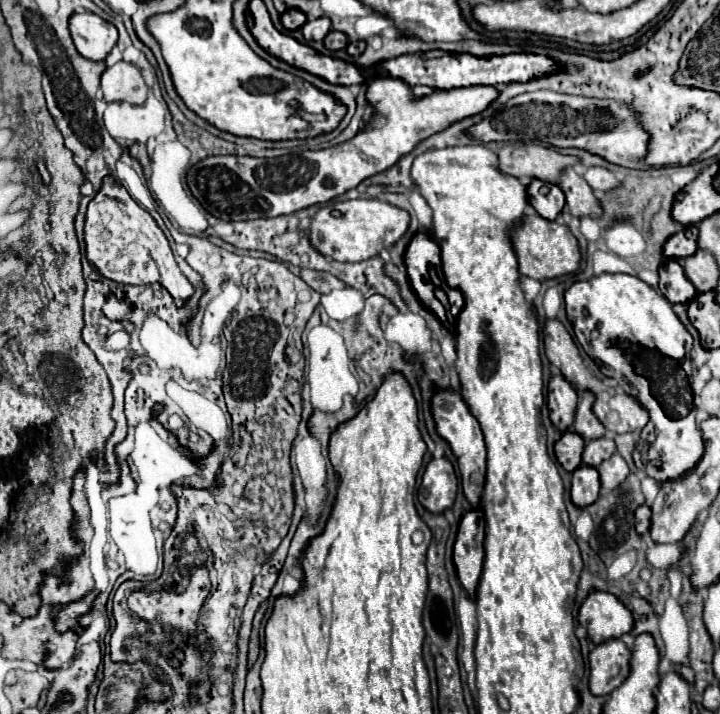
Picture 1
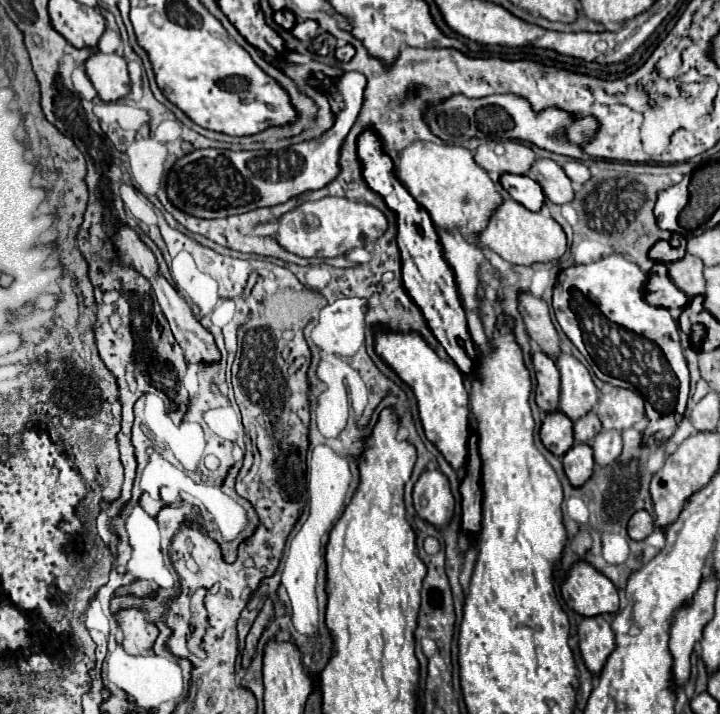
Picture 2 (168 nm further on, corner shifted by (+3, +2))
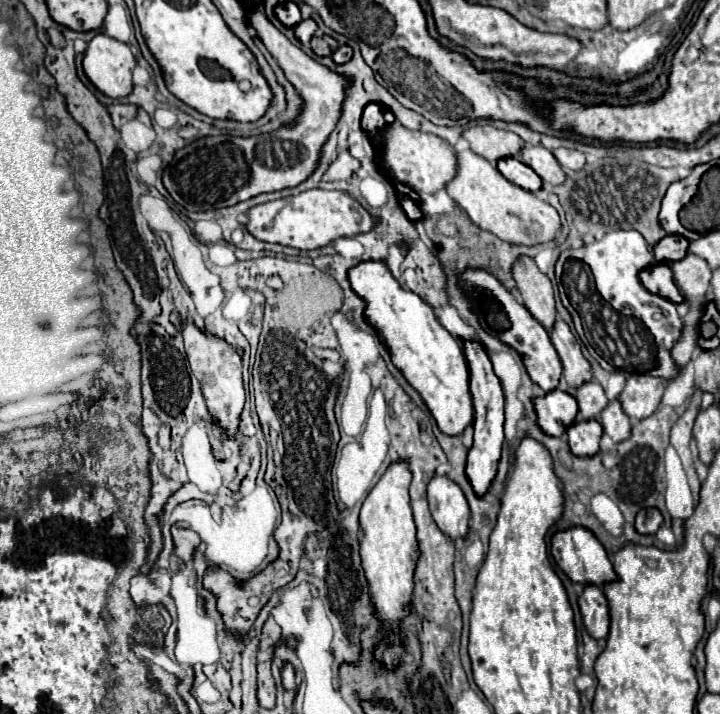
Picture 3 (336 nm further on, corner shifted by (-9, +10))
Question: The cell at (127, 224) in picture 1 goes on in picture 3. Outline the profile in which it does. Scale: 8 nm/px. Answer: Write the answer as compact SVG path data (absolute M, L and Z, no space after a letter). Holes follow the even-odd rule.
M190 322L182 324L182 336L184 336L188 364L194 372L194 376L202 384L202 392L204 392L210 416L214 420L218 420L228 430L228 434L234 434L238 428L238 416L240 416L242 406L244 406L240 354L226 340L222 340L218 336L210 336L206 330L200 330L198 326L194 326Z

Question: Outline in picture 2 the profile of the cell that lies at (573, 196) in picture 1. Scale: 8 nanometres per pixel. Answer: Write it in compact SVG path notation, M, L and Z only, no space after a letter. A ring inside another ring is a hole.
M538 158L532 164L528 176L542 186L542 192L550 202L566 204L568 200L572 200L572 182L564 174L562 166L558 166L556 162L548 158Z

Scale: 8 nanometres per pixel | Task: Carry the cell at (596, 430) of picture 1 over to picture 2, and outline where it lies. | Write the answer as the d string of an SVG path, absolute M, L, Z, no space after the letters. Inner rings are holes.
M560 352L556 356L556 366L560 370L560 404L558 410L570 420L578 420L584 412L596 406L598 388L594 386L590 372L574 356Z

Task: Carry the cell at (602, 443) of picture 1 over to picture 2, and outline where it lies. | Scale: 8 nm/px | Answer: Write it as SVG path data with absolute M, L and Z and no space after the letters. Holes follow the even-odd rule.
M590 410L588 414L584 414L582 418L578 418L574 422L574 440L576 442L588 442L592 436L596 436L596 432L600 432L602 424L596 416L594 410Z

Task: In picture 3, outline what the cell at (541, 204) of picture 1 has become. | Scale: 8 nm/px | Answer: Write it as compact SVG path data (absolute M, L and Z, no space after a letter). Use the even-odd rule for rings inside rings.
M502 158L498 162L498 170L502 172L502 176L506 180L510 180L512 184L516 184L516 186L520 186L524 190L538 192L542 188L540 176L536 176L536 172L532 172L532 168L528 168L518 158Z

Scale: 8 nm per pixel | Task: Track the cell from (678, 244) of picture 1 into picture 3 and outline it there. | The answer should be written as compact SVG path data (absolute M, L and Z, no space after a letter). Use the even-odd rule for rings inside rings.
M668 234L664 236L656 248L654 248L654 258L656 262L676 262L682 260L688 252L688 240L680 234Z

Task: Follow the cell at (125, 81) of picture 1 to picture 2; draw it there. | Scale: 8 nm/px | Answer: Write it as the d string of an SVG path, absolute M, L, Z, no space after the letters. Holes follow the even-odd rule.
M94 52L86 62L84 70L94 84L98 98L104 102L116 102L126 98L130 92L130 76L126 60L118 54Z

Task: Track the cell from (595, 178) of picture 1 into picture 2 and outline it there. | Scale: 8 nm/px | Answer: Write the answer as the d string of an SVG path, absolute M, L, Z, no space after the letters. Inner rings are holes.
M570 160L562 168L564 168L566 176L578 184L584 184L584 180L588 180L588 176L590 176L590 170L580 160Z

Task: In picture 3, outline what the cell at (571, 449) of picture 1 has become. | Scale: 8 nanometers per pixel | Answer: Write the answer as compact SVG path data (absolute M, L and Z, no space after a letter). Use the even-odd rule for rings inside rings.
M552 390L544 398L534 398L538 412L538 424L548 436L564 436L566 430L576 422L578 404L572 394Z

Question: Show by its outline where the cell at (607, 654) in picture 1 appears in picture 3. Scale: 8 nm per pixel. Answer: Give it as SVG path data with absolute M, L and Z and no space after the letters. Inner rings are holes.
M584 586L584 594L578 600L580 612L586 624L586 630L596 640L608 636L610 616L608 616L608 600L600 586Z

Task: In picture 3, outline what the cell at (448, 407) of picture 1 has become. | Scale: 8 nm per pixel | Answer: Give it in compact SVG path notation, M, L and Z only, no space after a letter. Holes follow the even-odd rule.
M360 262L348 272L352 290L368 302L366 320L376 328L388 348L392 364L420 392L438 428L448 436L460 436L474 420L470 394L470 370L460 340L448 334L432 308L414 292L398 284L384 262Z

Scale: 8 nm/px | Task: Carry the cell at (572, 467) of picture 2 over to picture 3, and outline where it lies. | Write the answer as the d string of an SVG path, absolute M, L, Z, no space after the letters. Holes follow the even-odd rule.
M596 420L576 422L568 428L570 450L580 458L596 456L600 452L600 438L602 438L602 426Z

